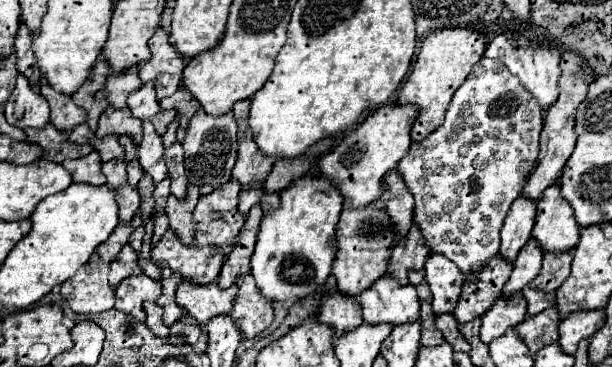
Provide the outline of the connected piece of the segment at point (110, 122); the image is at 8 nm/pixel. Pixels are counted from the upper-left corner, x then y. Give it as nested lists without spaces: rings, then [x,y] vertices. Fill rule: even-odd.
[[[109,106],[101,118],[99,118],[99,128],[95,132],[97,136],[105,136],[105,134],[129,134],[133,138],[135,144],[141,142],[141,136],[143,136],[143,128],[141,128],[141,120],[135,118],[131,114],[129,108],[125,110],[117,110],[113,106]]]

